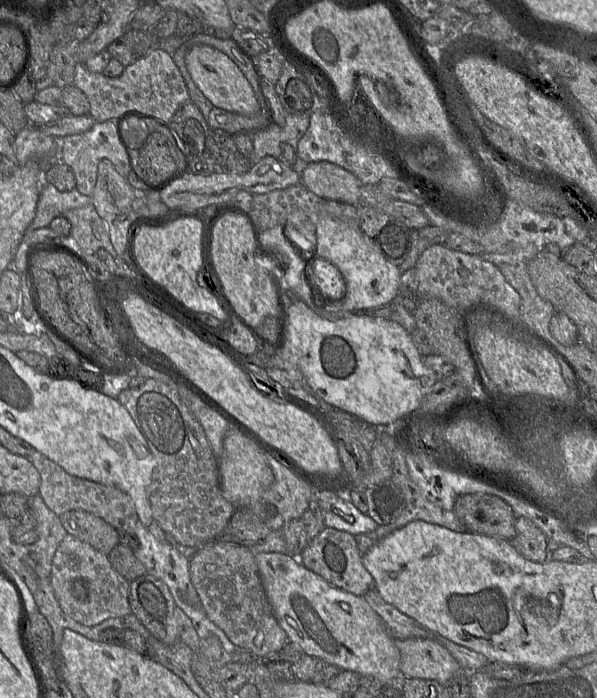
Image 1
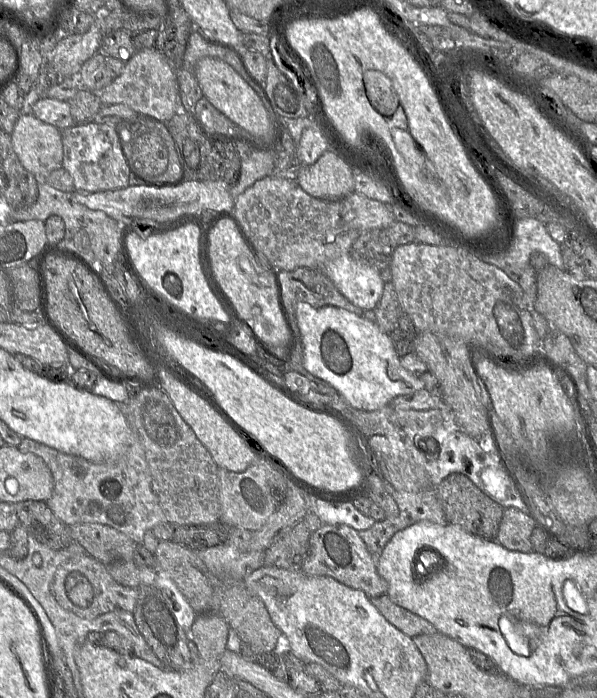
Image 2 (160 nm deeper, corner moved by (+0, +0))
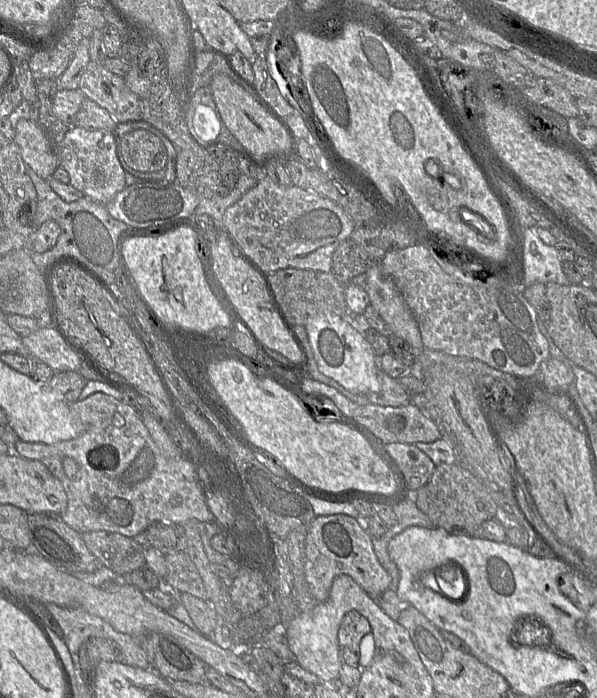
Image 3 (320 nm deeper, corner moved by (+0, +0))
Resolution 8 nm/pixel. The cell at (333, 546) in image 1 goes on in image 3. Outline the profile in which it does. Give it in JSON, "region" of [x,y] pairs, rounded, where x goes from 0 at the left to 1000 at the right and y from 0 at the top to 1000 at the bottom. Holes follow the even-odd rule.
{"region":[[[580,736],[528,739],[511,774],[511,828],[523,855],[533,862],[546,861],[559,828],[571,822],[590,827],[623,857],[633,857],[657,834],[626,791],[623,768],[606,744]]]}

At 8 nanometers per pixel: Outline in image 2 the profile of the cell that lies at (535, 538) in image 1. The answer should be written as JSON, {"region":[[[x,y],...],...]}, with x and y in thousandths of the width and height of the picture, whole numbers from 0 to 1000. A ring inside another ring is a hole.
{"region":[[[846,728],[831,775],[858,789],[889,791],[889,765],[896,755],[894,744],[886,735],[876,735],[864,728]]]}

